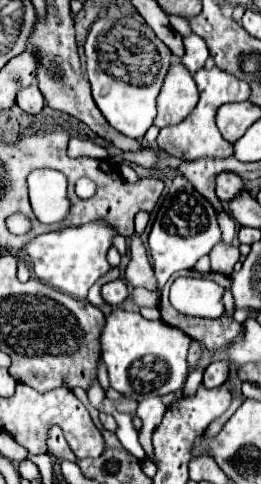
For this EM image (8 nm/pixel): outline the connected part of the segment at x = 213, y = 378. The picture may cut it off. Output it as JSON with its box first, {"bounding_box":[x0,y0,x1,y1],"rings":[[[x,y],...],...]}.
{"bounding_box":[202,361,230,389],"rings":[[[216,361],[216,363],[210,363],[204,371],[204,379],[202,383],[208,387],[208,389],[214,389],[218,385],[222,385],[226,379],[228,379],[228,373],[230,373],[230,367],[226,361]]]}

